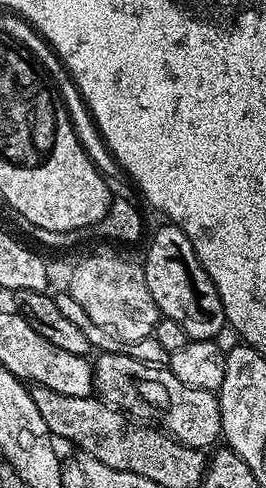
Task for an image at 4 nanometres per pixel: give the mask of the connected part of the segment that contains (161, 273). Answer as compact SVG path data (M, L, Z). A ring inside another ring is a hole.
M164 226L168 227L158 228L152 240L150 235L148 252L142 258L150 297L154 297L154 305L158 305L161 316L182 325L189 339L216 339L219 331L226 327L222 297L218 297L214 281L210 281L206 269L202 269L202 261L198 261L198 253L194 253L190 237L186 237L180 227Z

